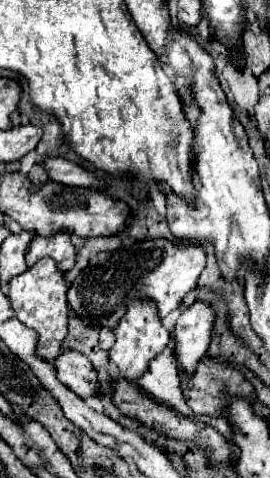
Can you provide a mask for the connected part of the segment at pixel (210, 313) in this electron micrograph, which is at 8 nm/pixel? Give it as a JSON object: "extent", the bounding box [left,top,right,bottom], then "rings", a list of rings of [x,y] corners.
{"extent":[175,300,215,372],"rings":[[[197,300],[183,308],[175,326],[175,352],[183,370],[193,372],[199,358],[211,344],[211,326],[215,324],[215,310],[211,304]]]}

